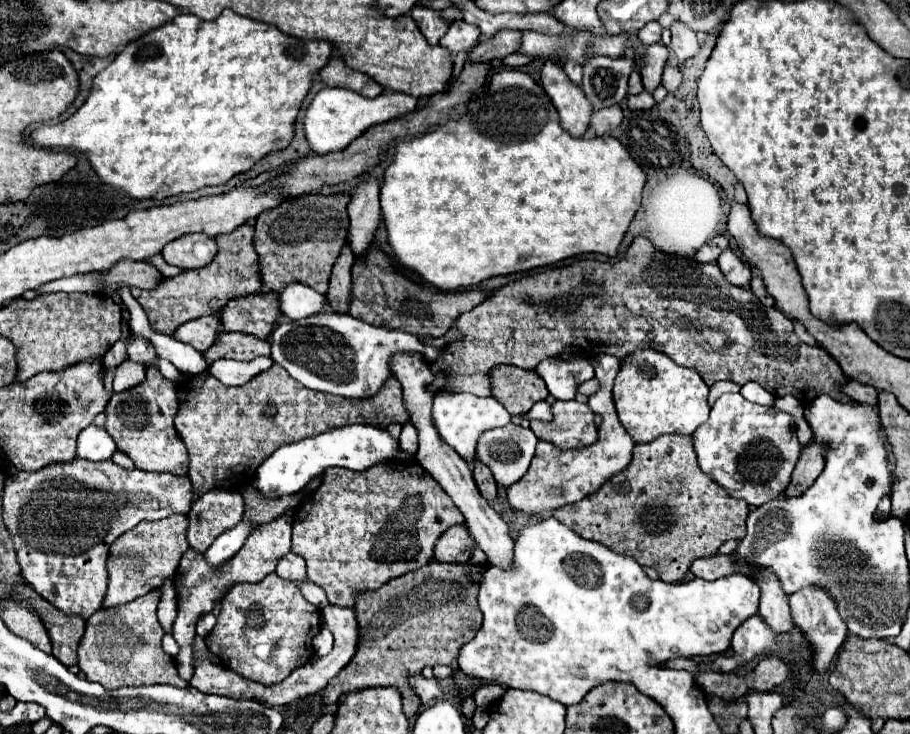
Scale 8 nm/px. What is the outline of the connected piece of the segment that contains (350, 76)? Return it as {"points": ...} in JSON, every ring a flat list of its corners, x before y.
{"points":[[331,57,331,61,319,71,319,75,325,85,345,87,345,89,361,93,363,97,377,97,383,93,383,87,377,81,373,81,369,75,361,71,347,67,345,61,339,57]]}

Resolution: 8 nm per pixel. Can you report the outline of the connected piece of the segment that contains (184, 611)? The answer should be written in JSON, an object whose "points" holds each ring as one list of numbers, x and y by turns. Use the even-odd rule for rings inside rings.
{"points":[[281,515,281,517,273,519,271,523,257,527,249,535,247,543,239,549,239,553,235,557,231,557,227,563,223,563,221,567,211,567,205,561,205,555,195,551,195,549,187,549,183,553,181,563,177,567,177,573,173,577,175,591,177,591,177,607,179,607,179,613,177,613,177,619,175,619,175,625,173,625,173,637,181,647,175,661,177,661,177,671,185,681,189,681,195,673,193,641,195,641,195,635,197,635,195,625,197,625,199,617,205,615,205,613,211,613,215,603,219,603,223,599,223,595,233,585,237,585,237,583,259,583,269,573,273,573,281,555,291,551,291,525,293,525,293,519,289,515]]}

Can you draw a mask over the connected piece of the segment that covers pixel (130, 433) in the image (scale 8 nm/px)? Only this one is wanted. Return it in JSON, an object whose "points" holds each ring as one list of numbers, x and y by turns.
{"points":[[147,367,143,385,113,393,105,409,105,431,113,437,119,451,127,453,141,471,165,471,173,475,187,475,189,455,181,437,173,427,173,417,179,409,175,383,167,381,159,369]]}

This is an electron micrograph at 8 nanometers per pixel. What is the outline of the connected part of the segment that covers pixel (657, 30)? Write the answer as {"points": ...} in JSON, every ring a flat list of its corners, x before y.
{"points":[[651,21,647,23,641,31,639,31,639,41,647,47,647,45,653,45,653,43,659,43,661,41,661,25,657,21]]}

